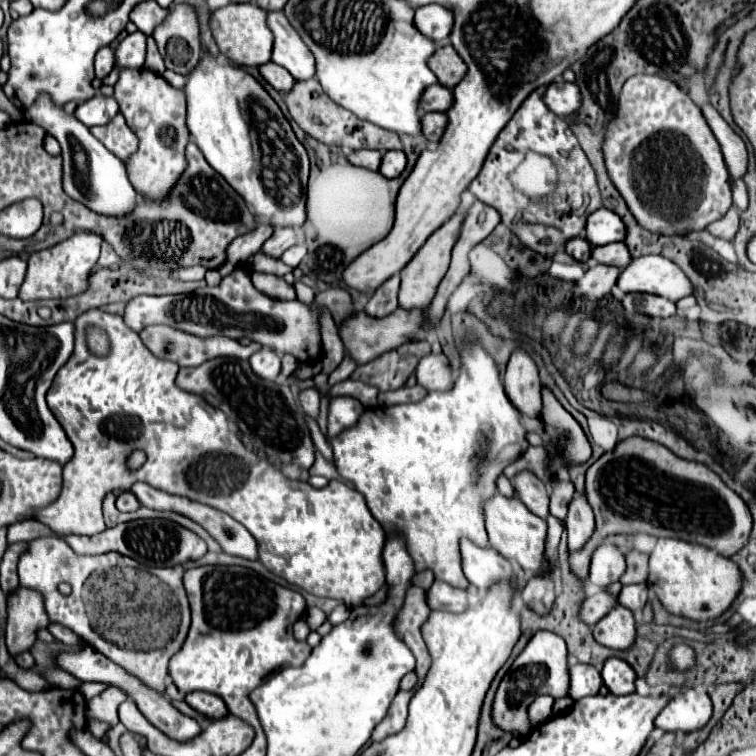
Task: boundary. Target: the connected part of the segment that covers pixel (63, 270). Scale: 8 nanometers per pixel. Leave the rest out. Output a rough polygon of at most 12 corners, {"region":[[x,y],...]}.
{"region":[[95,233],[31,253],[23,301],[87,291],[99,259]]}

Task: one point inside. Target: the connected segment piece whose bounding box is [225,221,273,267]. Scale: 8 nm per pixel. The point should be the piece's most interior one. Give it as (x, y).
(241, 248)

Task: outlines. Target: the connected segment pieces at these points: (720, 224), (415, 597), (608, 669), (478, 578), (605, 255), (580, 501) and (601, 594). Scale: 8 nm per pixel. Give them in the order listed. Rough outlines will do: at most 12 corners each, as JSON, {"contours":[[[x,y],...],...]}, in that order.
{"contours":[[[739,213],[725,217],[707,225],[707,231],[721,239],[733,239],[739,227]],[[407,589],[395,635],[415,655],[419,683],[431,667],[421,625],[431,609],[425,591]],[[611,657],[601,671],[613,695],[635,691],[635,671],[623,659]],[[465,539],[465,577],[481,591],[515,581],[513,565],[491,547]],[[625,243],[593,247],[591,259],[623,269],[631,255]],[[585,493],[571,499],[569,551],[581,549],[595,521]],[[607,589],[585,599],[579,617],[593,627],[619,605]]]}

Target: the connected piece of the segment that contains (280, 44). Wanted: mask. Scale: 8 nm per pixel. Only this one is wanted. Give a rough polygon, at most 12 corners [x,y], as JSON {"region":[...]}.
{"region":[[267,11],[271,61],[295,79],[315,77],[315,57],[283,11]]}

